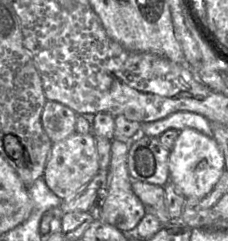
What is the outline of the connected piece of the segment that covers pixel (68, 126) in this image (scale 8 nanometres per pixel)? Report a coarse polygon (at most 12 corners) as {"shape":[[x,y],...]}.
{"shape":[[47,100],[41,123],[52,143],[75,132],[77,114]]}

